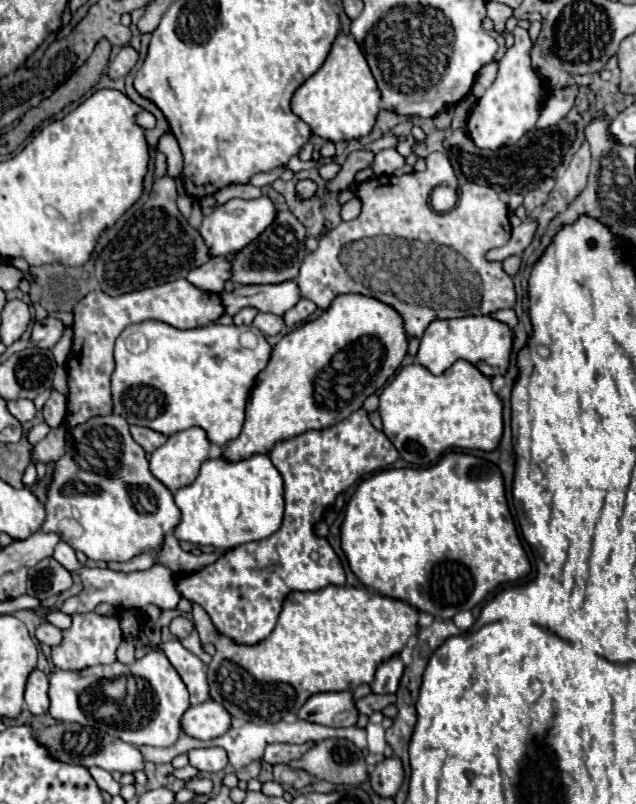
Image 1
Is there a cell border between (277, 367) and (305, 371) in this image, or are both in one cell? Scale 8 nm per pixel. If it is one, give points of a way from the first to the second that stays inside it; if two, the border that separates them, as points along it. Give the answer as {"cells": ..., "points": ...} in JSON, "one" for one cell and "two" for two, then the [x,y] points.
{"cells":"one","points":[[278,371]]}

